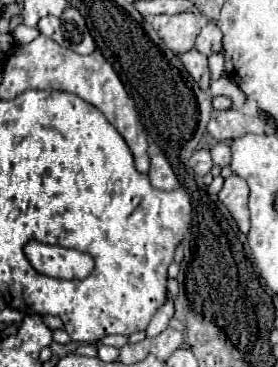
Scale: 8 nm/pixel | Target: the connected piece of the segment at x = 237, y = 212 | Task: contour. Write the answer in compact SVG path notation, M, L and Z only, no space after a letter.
M231 176L225 180L223 190L219 192L219 200L227 206L231 216L235 218L239 230L243 234L249 232L249 208L247 208L247 198L249 198L249 186L243 178Z

